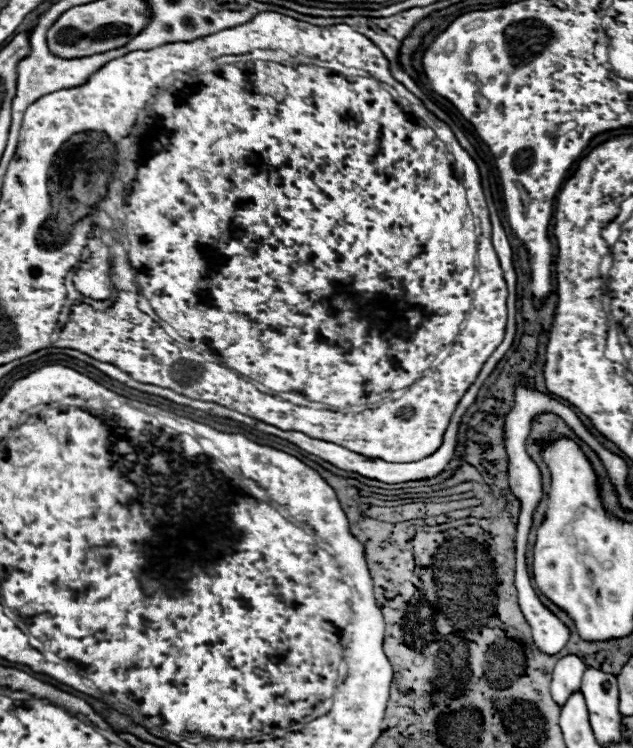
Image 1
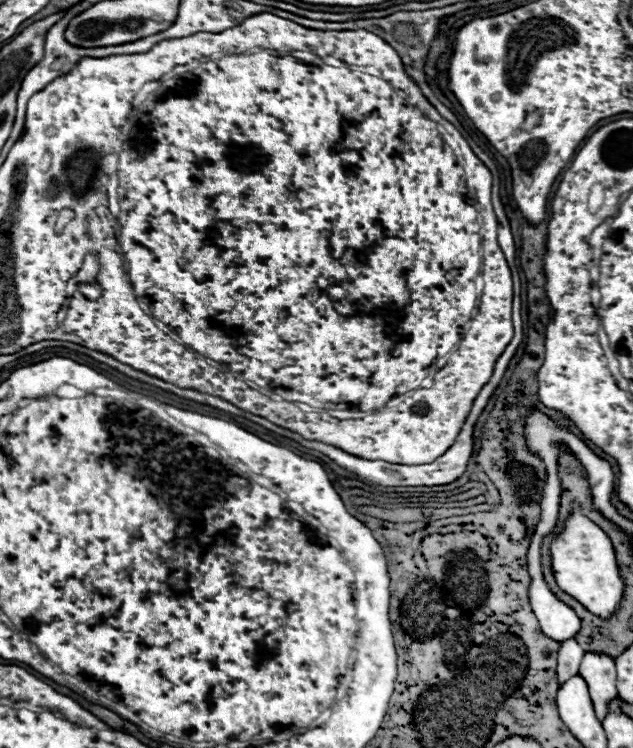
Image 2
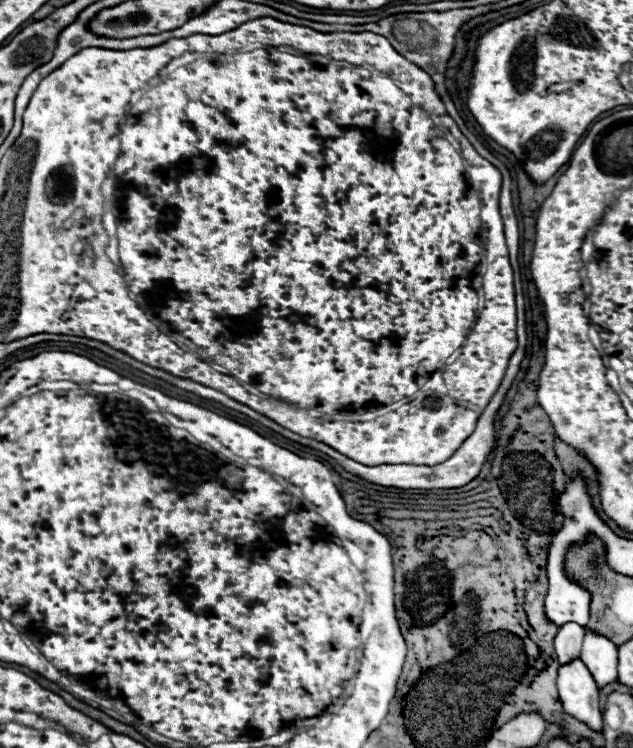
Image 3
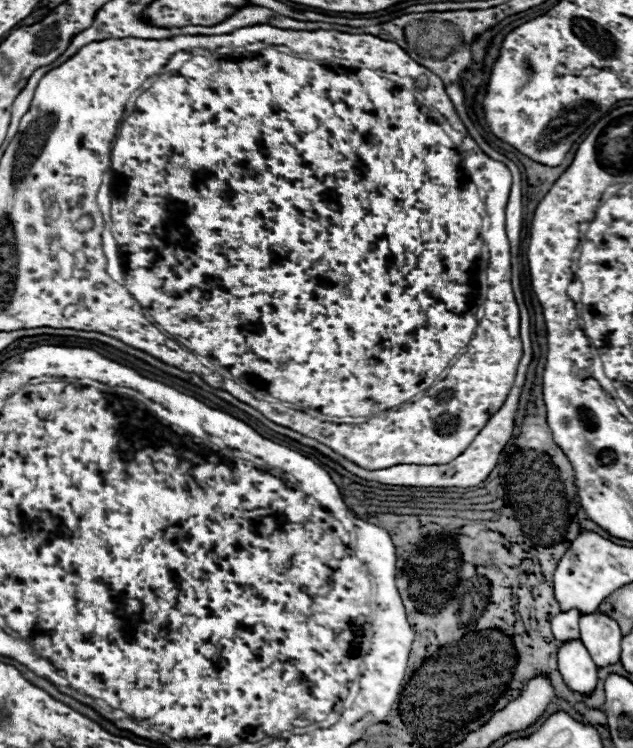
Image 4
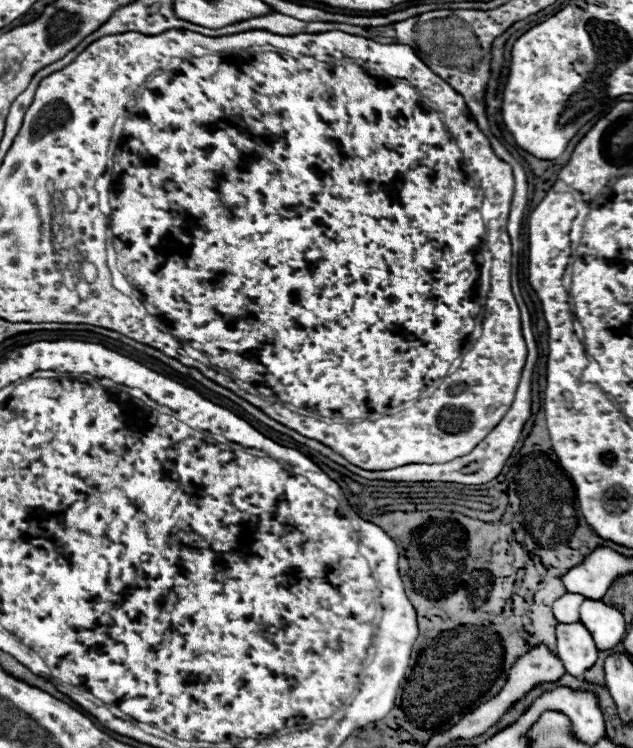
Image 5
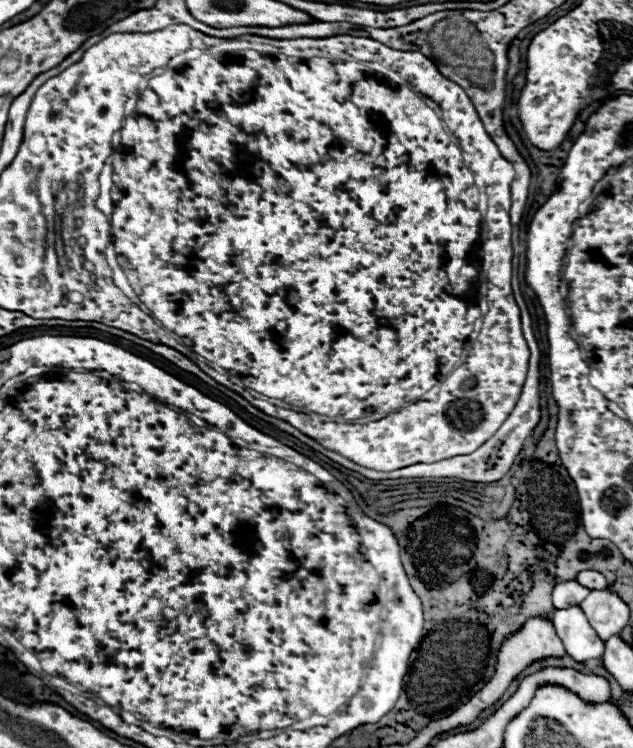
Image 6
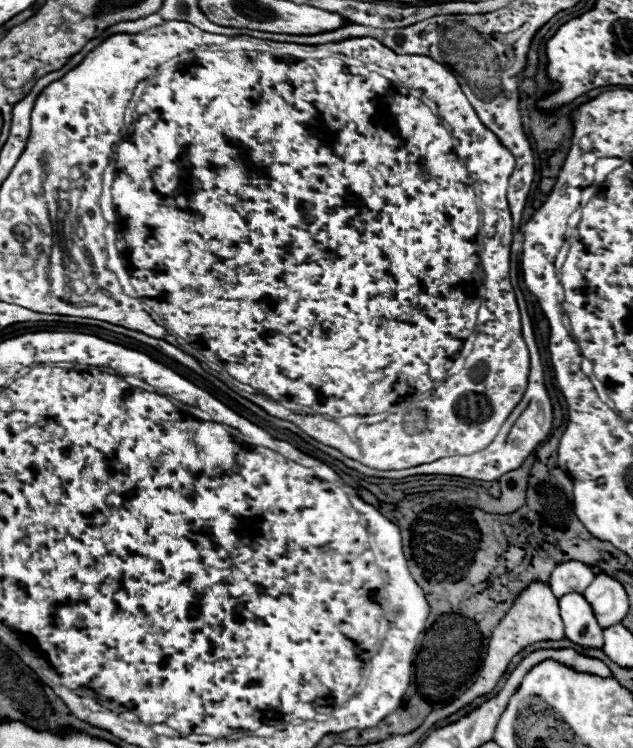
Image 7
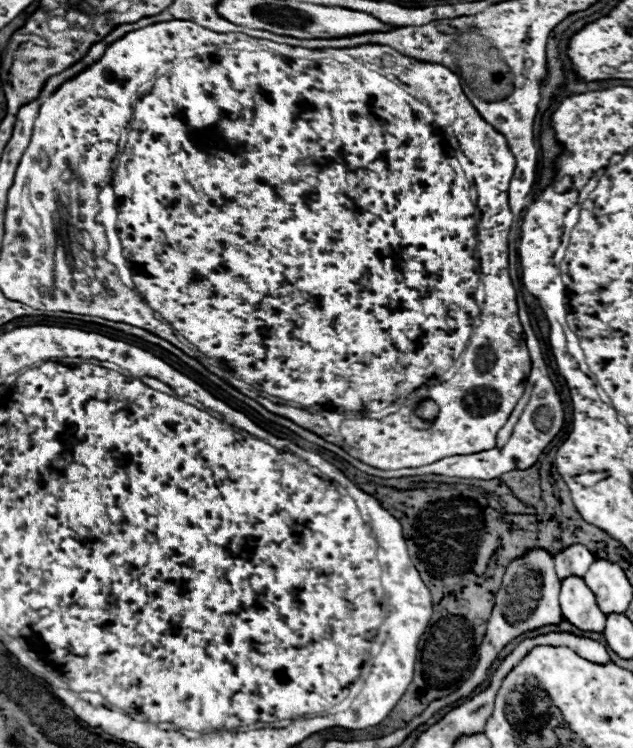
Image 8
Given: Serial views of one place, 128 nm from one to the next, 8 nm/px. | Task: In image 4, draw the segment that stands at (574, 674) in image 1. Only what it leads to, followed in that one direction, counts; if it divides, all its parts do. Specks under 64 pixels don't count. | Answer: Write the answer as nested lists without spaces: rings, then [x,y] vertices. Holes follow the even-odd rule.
[[[574,608],[568,612],[558,612],[552,618],[552,632],[554,632],[554,638],[558,644],[572,640],[572,638],[580,638],[578,620],[580,620],[580,612]]]

